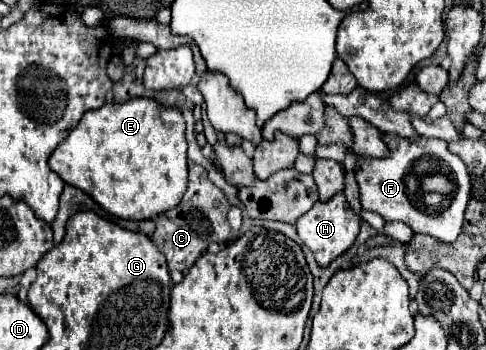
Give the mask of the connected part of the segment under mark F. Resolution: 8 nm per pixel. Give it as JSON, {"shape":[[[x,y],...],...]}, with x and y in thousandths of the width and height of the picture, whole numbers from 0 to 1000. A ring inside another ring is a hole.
{"shape":[[[786,380],[786,397],[802,426],[798,449],[745,449],[737,460],[741,477],[733,477],[745,597],[786,614],[790,631],[827,631],[848,649],[852,666],[872,666],[901,689],[930,694],[951,660],[955,603],[967,569],[967,500],[955,460],[926,437],[909,397],[835,397],[798,380]],[[852,523],[864,534],[856,557]]]}

